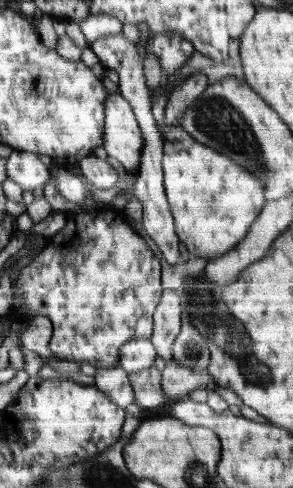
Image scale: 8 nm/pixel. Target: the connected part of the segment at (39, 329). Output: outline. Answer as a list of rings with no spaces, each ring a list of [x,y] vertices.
[[[45,315],[33,316],[29,319],[29,324],[20,333],[22,346],[29,351],[37,353],[41,358],[47,361],[50,358],[60,360],[53,356],[49,349],[49,341],[52,336],[52,321]]]

